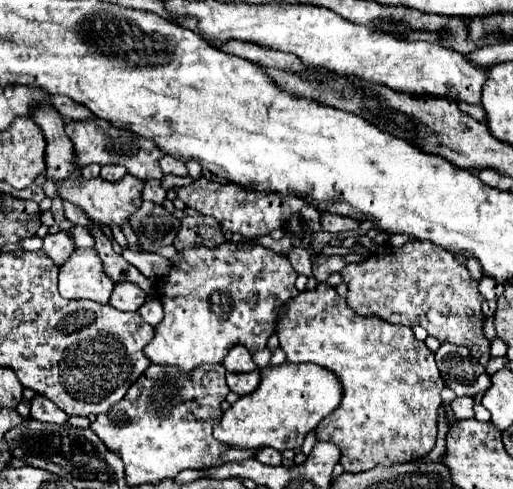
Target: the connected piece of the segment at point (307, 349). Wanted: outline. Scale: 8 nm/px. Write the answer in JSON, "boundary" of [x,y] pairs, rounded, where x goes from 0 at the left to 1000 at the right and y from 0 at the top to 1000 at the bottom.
{"boundary":[[[622,579],[610,595],[591,595],[583,599],[571,616],[556,620],[548,644],[540,644],[540,656],[536,656],[536,669],[540,669],[540,689],[544,689],[544,710],[556,718],[559,726],[559,738],[563,742],[614,742],[622,751],[634,751],[641,755],[645,763],[657,767],[665,791],[669,791],[669,816],[661,824],[661,832],[637,849],[622,869],[618,869],[618,898],[622,902],[645,902],[653,906],[661,918],[665,918],[665,951],[673,959],[673,967],[708,967],[708,963],[719,963],[735,951],[770,951],[770,947],[793,947],[801,939],[817,939],[825,930],[832,930],[844,914],[848,914],[848,894],[852,894],[852,840],[860,832],[860,796],[867,791],[867,779],[848,746],[848,726],[832,714],[832,706],[825,697],[813,697],[801,669],[789,669],[789,665],[762,665],[754,656],[747,656],[743,648],[700,648],[688,632],[680,632],[680,624],[673,620],[669,607],[657,603],[653,587],[637,583],[637,579]]]}

